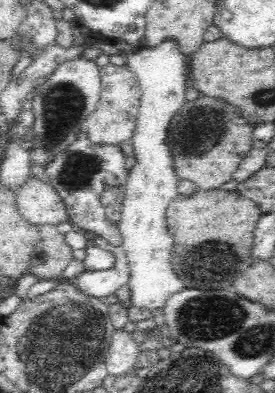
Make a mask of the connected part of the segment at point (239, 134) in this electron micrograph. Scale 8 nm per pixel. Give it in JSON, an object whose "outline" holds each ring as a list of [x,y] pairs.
{"outline":[[[198,97],[192,102],[184,101],[168,125],[165,142],[172,156],[172,168],[178,181],[190,180],[204,192],[220,189],[223,184],[231,181],[232,174],[252,150],[252,129],[253,127],[244,121],[238,108],[228,107],[220,99]]]}

